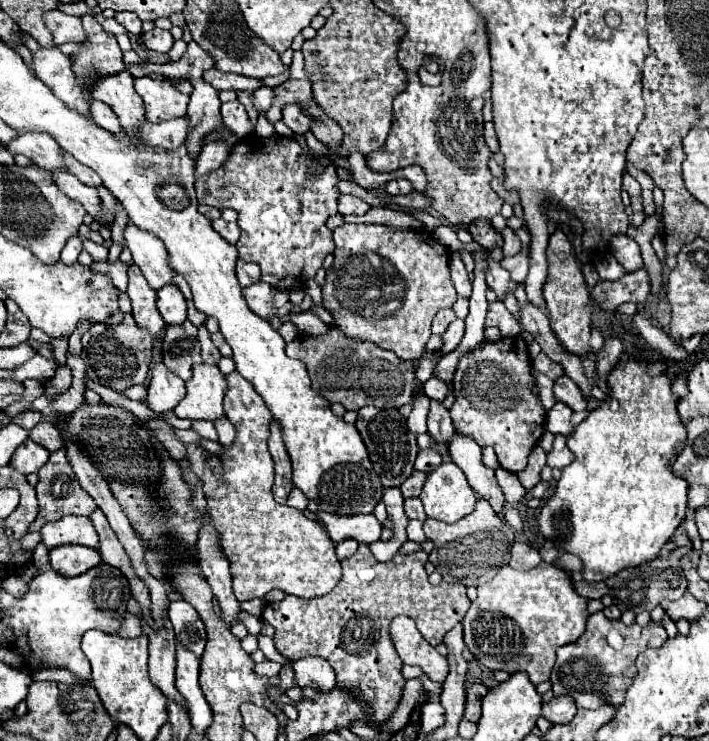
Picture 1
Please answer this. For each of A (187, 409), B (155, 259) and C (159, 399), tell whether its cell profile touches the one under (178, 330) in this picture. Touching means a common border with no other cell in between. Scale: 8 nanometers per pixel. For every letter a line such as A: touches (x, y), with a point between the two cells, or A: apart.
A: touches (192, 370)
B: apart
C: touches (172, 371)

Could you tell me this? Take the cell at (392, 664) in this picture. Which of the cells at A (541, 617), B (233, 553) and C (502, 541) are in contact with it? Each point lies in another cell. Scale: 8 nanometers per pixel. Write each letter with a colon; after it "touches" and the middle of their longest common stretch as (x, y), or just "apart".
A: touches (465, 612)
B: touches (326, 593)
C: touches (455, 582)

